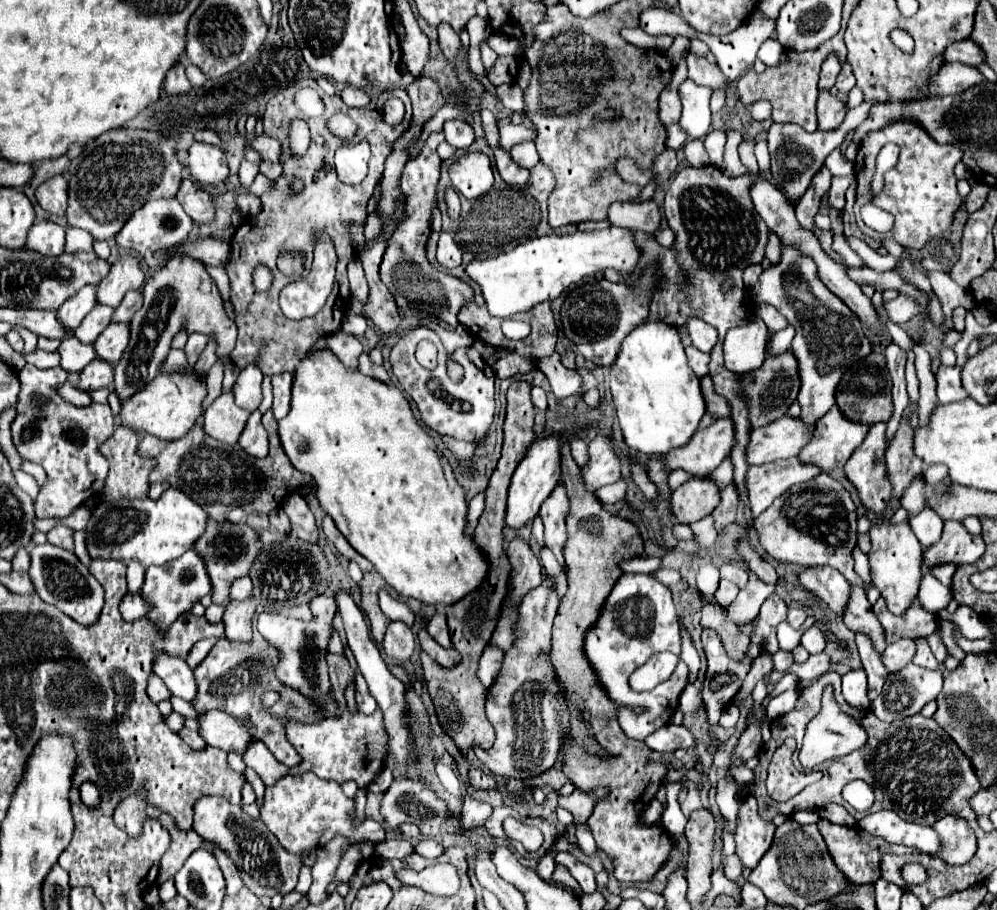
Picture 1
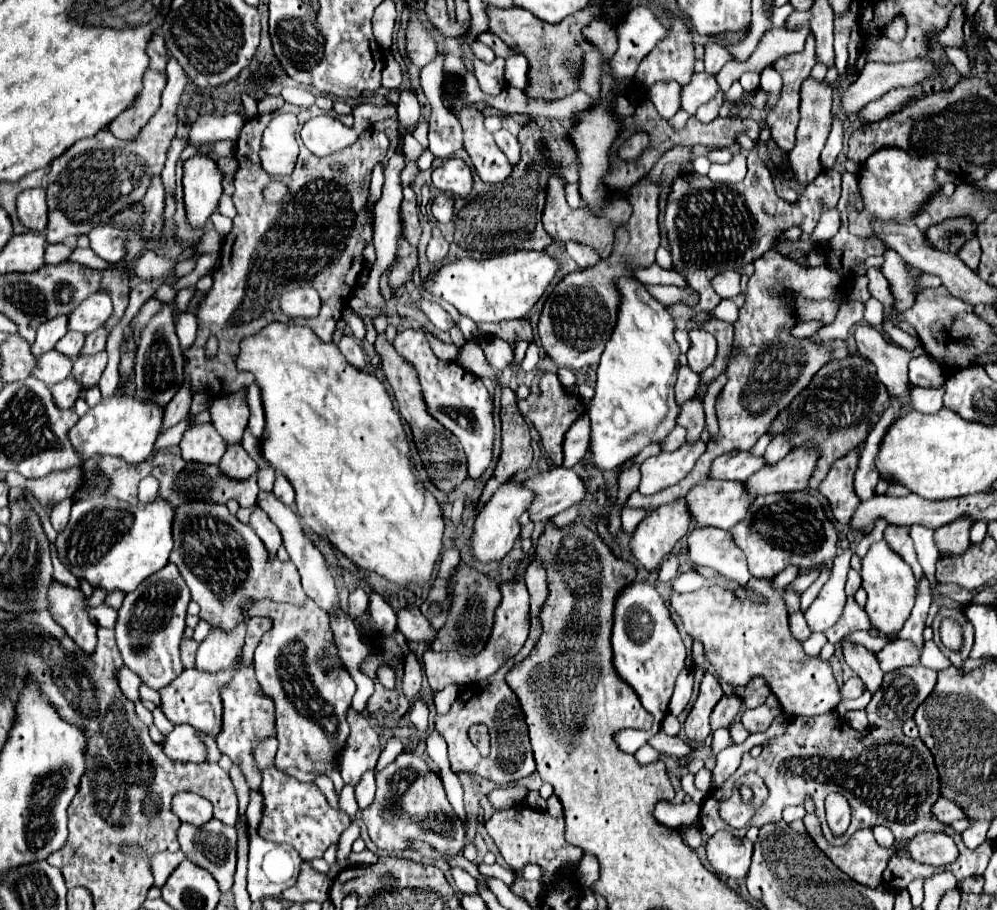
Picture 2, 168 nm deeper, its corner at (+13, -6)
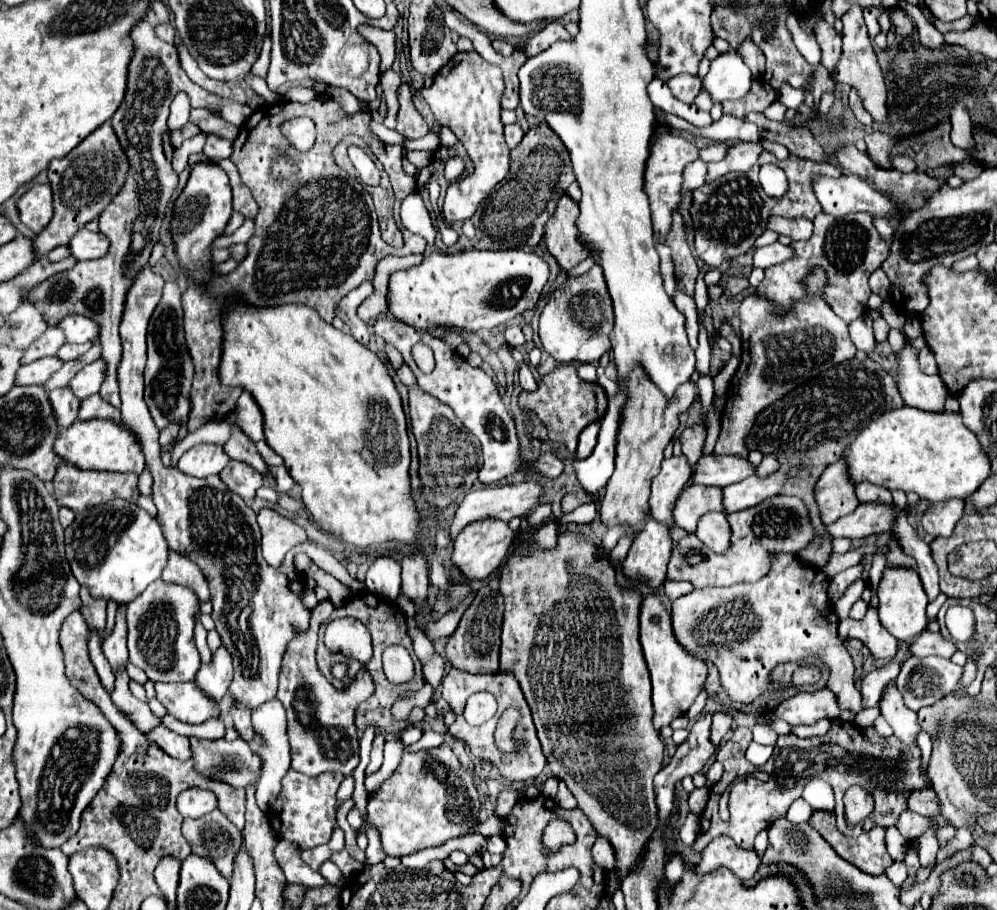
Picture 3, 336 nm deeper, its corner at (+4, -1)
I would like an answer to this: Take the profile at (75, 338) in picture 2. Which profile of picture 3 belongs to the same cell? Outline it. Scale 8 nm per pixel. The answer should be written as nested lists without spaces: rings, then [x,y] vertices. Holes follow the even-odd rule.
[[[86,342],[86,344],[64,344],[64,346],[60,346],[60,350],[58,350],[58,358],[60,360],[74,360],[74,358],[80,358],[88,348],[90,348],[92,344],[90,342]]]

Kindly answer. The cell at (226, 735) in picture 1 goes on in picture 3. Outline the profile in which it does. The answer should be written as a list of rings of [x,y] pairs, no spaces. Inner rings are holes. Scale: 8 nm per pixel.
[[[166,726],[154,728],[152,732],[148,732],[148,738],[152,738],[152,742],[156,742],[172,758],[178,758],[178,760],[190,760],[192,758],[190,738],[182,736],[182,734],[176,734]]]

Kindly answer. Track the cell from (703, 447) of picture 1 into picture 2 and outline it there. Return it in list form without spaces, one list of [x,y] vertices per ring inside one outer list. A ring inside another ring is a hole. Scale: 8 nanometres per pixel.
[[[683,443],[677,451],[661,451],[657,457],[649,457],[641,463],[641,495],[653,495],[669,485],[679,483],[703,455],[705,443]]]

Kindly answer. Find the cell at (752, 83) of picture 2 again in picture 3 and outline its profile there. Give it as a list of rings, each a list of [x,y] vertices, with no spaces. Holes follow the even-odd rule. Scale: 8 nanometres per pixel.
[[[732,50],[712,60],[708,74],[702,78],[702,90],[706,90],[714,102],[738,100],[752,84],[752,74],[742,58]]]

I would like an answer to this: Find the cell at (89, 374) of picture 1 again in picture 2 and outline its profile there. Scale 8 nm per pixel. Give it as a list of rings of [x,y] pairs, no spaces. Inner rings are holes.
[[[71,377],[51,387],[51,395],[53,395],[53,399],[55,399],[55,405],[61,407],[61,409],[71,409],[71,407],[75,405],[79,393],[81,393],[81,387],[79,387],[79,383],[75,383],[75,379],[71,379]]]

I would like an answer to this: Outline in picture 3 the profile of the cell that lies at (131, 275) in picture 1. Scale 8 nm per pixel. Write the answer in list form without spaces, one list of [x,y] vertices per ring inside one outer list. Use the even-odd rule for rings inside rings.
[[[70,314],[58,324],[64,334],[66,342],[72,344],[82,344],[82,342],[94,342],[98,340],[100,334],[100,324],[96,324],[92,318],[84,318],[82,314]]]

